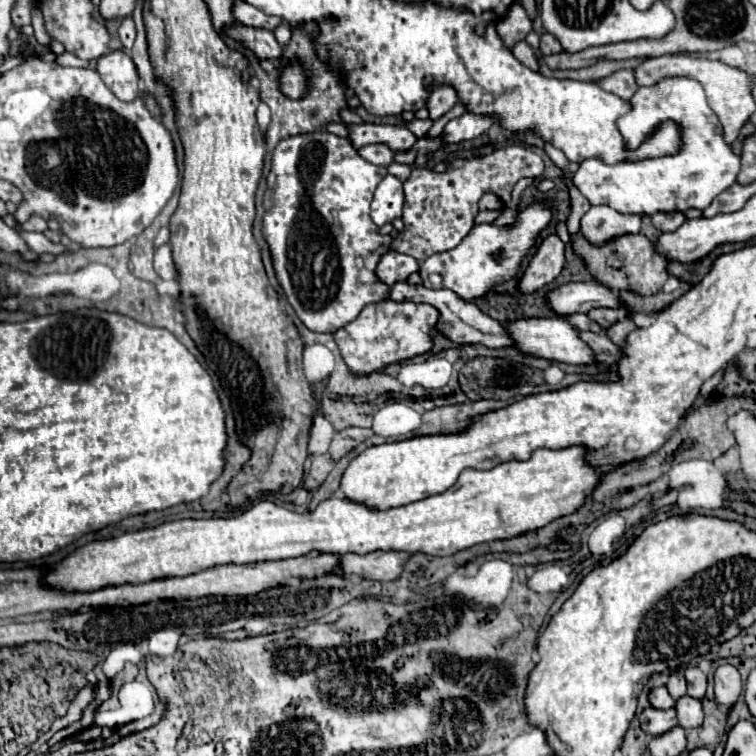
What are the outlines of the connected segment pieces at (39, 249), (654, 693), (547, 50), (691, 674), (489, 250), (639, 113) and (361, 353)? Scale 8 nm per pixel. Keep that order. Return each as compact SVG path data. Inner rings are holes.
M20 231L20 237L22 237L24 243L28 245L28 249L34 251L36 255L42 255L42 253L54 253L54 255L60 255L60 253L66 251L62 243L52 243L52 241L48 241L44 233L28 233L28 231Z
M654 687L654 689L650 691L650 695L648 695L648 701L650 701L650 705L656 707L656 709L672 709L674 703L676 703L676 701L670 697L670 693L668 693L666 687Z
M544 33L542 39L540 39L540 51L542 51L544 55L556 55L556 53L562 51L562 45L558 43L558 39L556 39L554 35Z
M688 667L686 681L688 681L688 695L694 699L702 699L706 693L706 675L698 667Z
M534 203L526 211L518 215L518 221L508 227L494 227L488 223L476 225L462 245L446 251L436 253L434 257L428 257L424 263L420 263L420 277L424 287L430 289L454 289L460 297L476 299L484 297L494 285L508 281L516 275L522 257L528 253L528 249L536 243L538 233L552 221L552 209L546 203ZM502 249L502 259L492 259L492 253Z
M688 77L662 79L658 85L640 87L630 99L632 111L618 119L618 129L634 149L666 119L678 121L682 127L684 149L680 155L648 159L622 165L606 165L598 159L586 159L572 175L574 185L592 205L608 205L620 213L654 215L658 211L686 211L690 207L706 209L712 199L736 183L740 157L724 143L722 125L708 107L706 95L698 81Z
M386 299L362 309L354 321L334 333L334 341L350 373L356 377L366 377L390 363L400 363L430 351L434 345L432 337L436 335L438 319L440 311L432 305Z

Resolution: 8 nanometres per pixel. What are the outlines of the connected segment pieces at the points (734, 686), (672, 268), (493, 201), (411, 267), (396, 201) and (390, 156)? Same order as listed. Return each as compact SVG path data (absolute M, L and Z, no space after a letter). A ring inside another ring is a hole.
M720 665L714 673L714 695L716 703L724 707L734 707L742 693L742 679L736 667L732 665Z
M708 255L706 259L702 259L702 261L696 261L696 263L680 263L680 261L668 261L668 267L666 267L666 271L670 273L670 275L674 275L674 277L678 277L680 281L686 281L686 283L690 283L690 281L698 281L698 279L702 279L702 275L706 273L706 269L708 269L708 261L712 261L712 255Z
M484 193L482 199L478 201L478 207L480 207L480 211L486 211L486 209L498 211L498 209L504 209L506 203L498 195L494 195L494 193Z
M390 251L386 253L380 263L378 263L378 277L382 281L386 281L388 285L394 285L396 281L406 281L412 273L418 271L418 261L410 255L398 253L398 251Z
M386 175L380 185L374 191L370 209L372 209L372 221L382 227L384 223L392 223L396 217L402 217L404 209L404 191L402 181L394 175Z
M366 145L366 147L360 147L358 153L374 163L374 165L382 165L382 167L388 167L392 161L394 161L394 151L388 147L388 145Z

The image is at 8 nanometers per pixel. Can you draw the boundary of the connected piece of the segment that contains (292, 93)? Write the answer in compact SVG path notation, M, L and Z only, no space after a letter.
M290 65L282 71L282 77L280 77L280 83L282 83L282 91L284 95L292 97L292 99L298 99L302 97L306 91L306 79L304 79L304 71L298 67L298 65Z

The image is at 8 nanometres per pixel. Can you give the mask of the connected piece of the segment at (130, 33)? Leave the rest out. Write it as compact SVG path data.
M126 17L118 29L118 35L120 35L120 41L124 45L126 51L132 49L132 43L134 43L134 37L136 37L136 29L134 29L134 21L130 17Z

